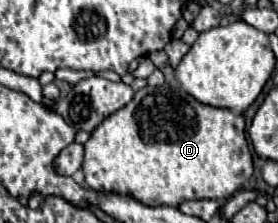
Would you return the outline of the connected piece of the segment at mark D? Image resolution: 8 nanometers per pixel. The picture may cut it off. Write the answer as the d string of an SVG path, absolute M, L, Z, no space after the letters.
M169 84L163 86L145 86L143 90L135 92L133 100L123 106L123 110L117 110L115 114L107 116L93 132L91 138L85 142L85 160L83 160L83 168L85 172L85 184L93 190L105 190L105 192L119 192L119 194L129 194L135 200L147 204L147 206L179 206L185 200L197 200L197 198L209 198L209 200L217 200L217 202L225 202L227 198L231 198L237 190L241 190L245 186L245 182L253 176L253 156L245 138L245 118L241 114L233 114L231 110L225 108L215 108L215 106L207 106L197 102L193 96L189 96L183 90L175 90Z

